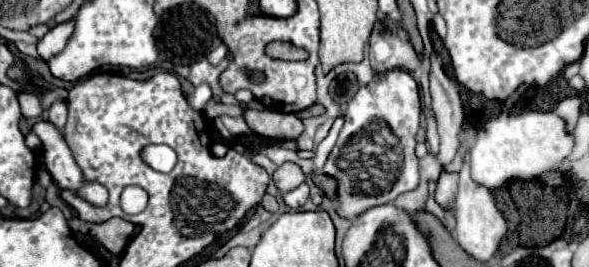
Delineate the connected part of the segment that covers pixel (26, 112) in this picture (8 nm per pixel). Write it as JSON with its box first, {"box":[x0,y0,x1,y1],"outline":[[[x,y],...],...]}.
{"box":[17,92,43,118],"outline":[[[19,92],[17,94],[19,98],[19,104],[21,104],[21,112],[25,118],[39,118],[43,108],[41,108],[41,102],[35,94],[29,94],[29,92]]]}

